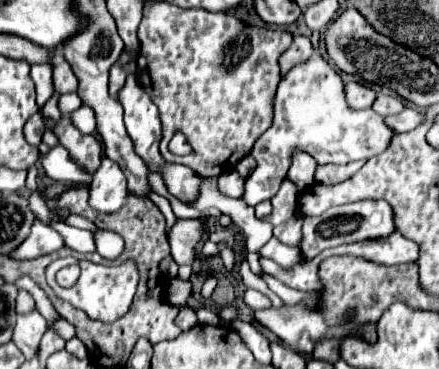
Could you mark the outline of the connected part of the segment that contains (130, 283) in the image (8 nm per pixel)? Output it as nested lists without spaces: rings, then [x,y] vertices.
[[[64,257],[64,259],[58,259],[58,261],[52,261],[48,267],[46,267],[46,281],[48,285],[54,289],[56,297],[72,303],[74,307],[82,309],[84,313],[88,313],[92,319],[98,319],[102,323],[112,323],[116,319],[120,319],[128,309],[130,309],[130,303],[132,303],[132,297],[136,293],[136,285],[138,285],[138,271],[134,267],[132,261],[126,261],[118,267],[114,265],[96,265],[96,263],[90,263],[90,261],[74,261],[82,267],[82,275],[78,279],[78,283],[70,289],[64,289],[56,283],[54,275],[58,269],[66,267],[72,263],[72,257]]]

